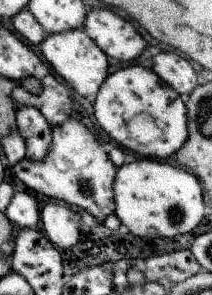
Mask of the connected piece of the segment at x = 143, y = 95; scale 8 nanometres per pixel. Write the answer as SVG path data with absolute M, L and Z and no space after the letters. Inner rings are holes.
M128 66L128 68L120 68L118 72L106 78L97 97L93 100L94 115L102 130L110 136L109 141L120 148L142 156L144 159L170 161L186 143L188 137L184 99L151 69L146 69L144 66ZM138 122L140 124L152 122L160 130L160 136L150 142L142 142L130 130L130 126L136 126Z

